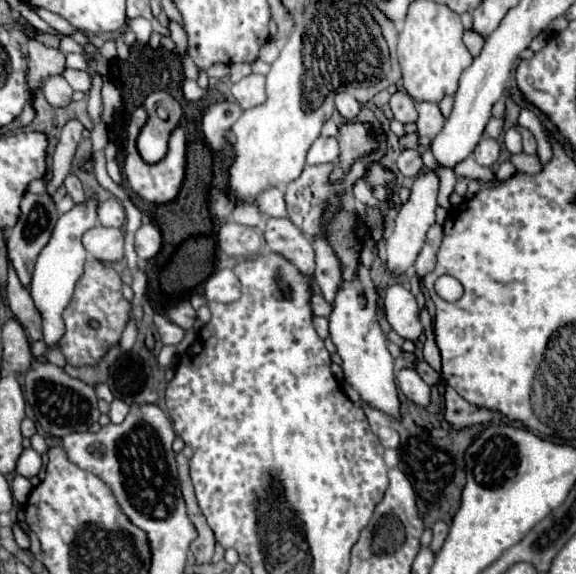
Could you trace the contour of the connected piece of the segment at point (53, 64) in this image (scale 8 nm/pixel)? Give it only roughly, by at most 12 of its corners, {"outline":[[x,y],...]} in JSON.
{"outline":[[35,38],[29,46],[27,88],[33,96],[45,78],[63,74],[65,54]]}

